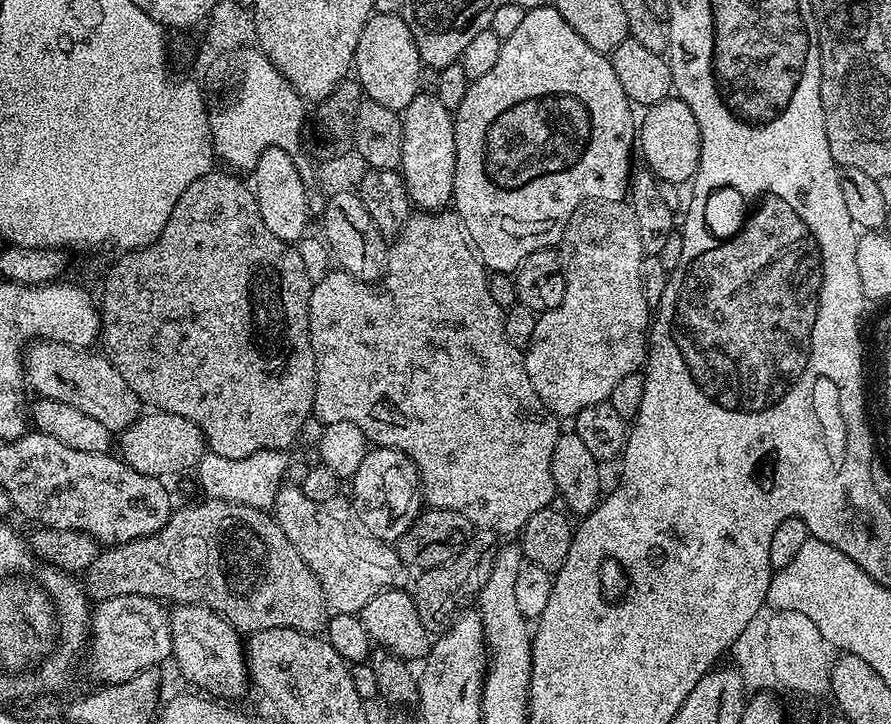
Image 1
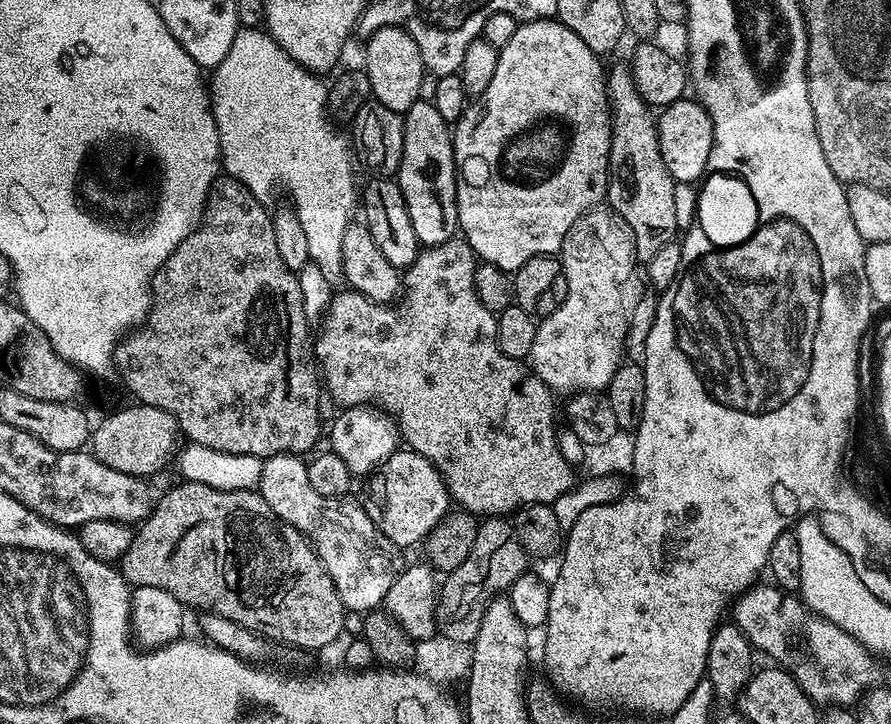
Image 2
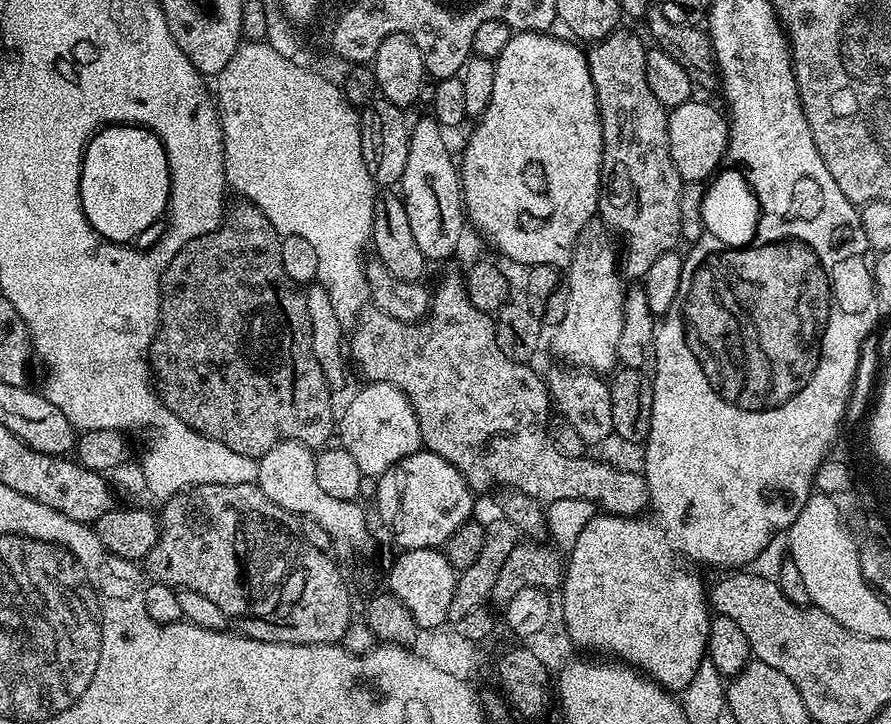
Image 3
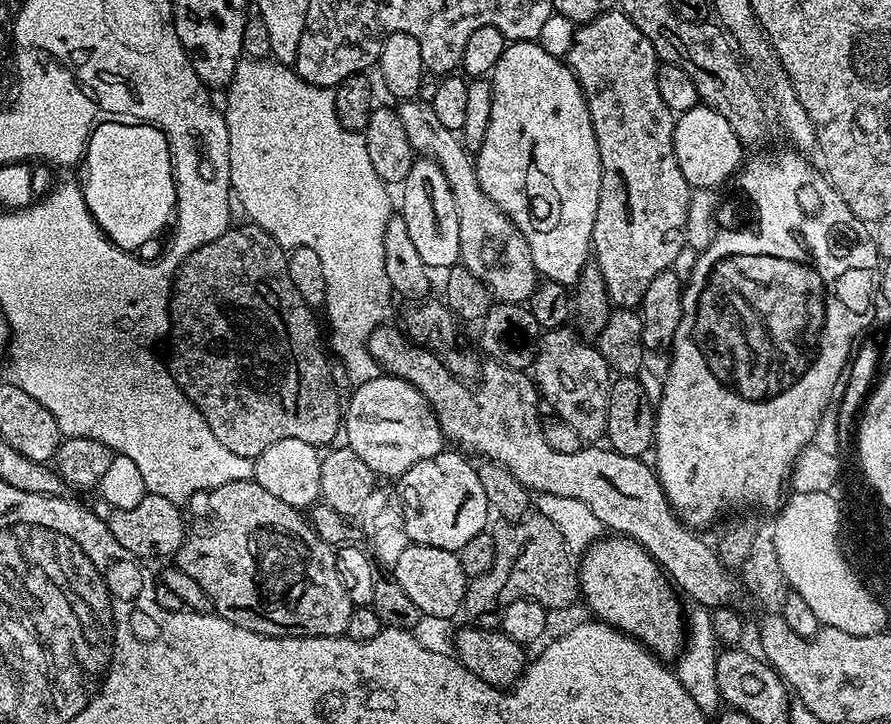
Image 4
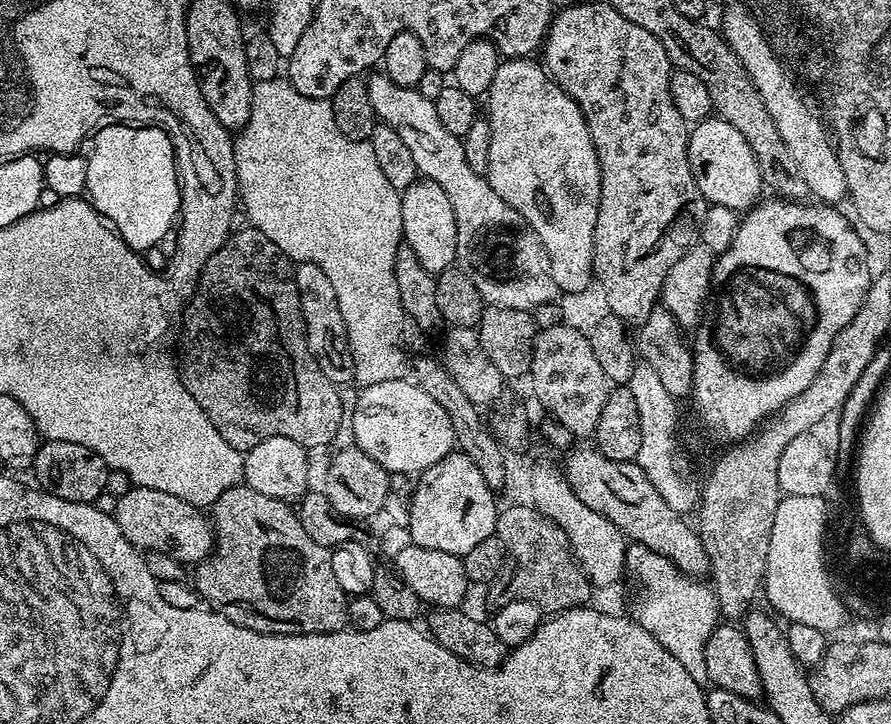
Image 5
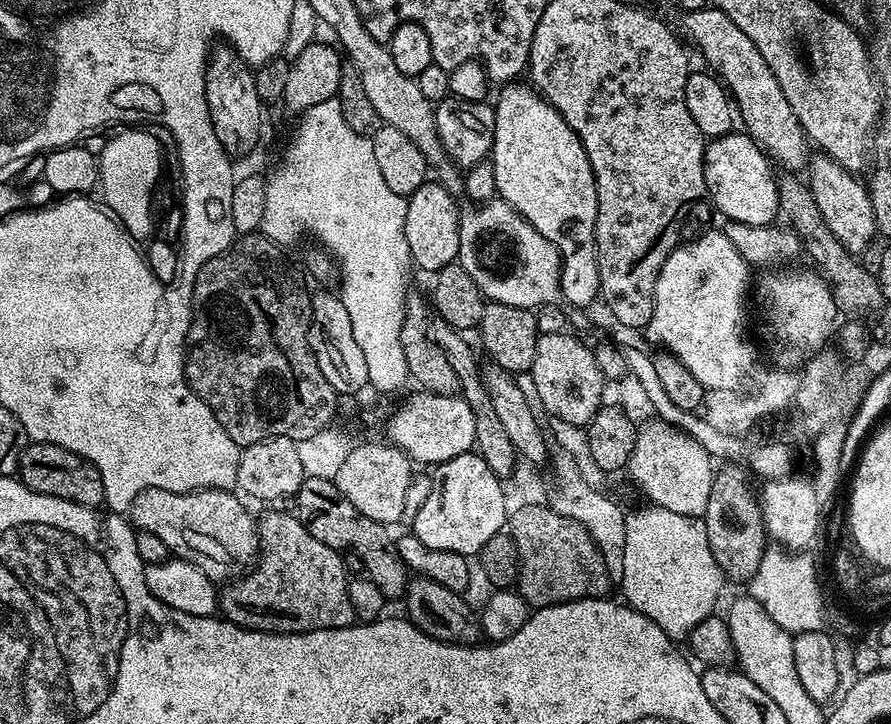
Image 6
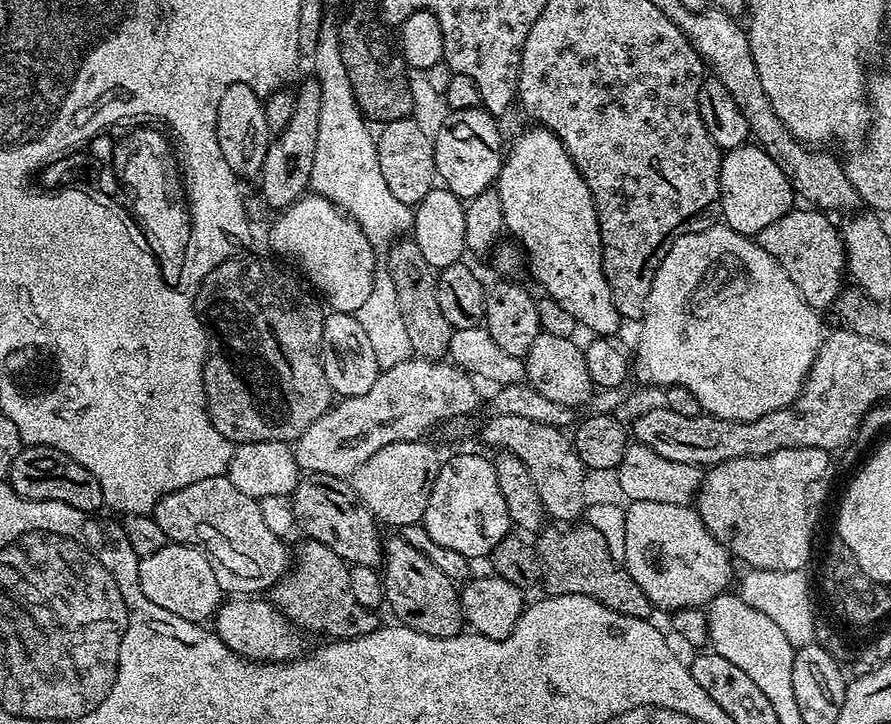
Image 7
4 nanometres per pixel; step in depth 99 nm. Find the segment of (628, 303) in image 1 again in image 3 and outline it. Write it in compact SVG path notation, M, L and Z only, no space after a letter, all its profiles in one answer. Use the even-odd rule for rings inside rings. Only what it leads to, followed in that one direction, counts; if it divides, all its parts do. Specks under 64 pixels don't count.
M593 218L580 232L576 247L572 253L572 262L566 269L568 286L568 305L560 324L555 325L552 336L552 348L561 356L563 363L577 368L586 368L589 372L608 374L617 367L616 347L618 334L622 332L622 310L624 309L625 281L618 267L618 248L612 245L613 237L603 220Z

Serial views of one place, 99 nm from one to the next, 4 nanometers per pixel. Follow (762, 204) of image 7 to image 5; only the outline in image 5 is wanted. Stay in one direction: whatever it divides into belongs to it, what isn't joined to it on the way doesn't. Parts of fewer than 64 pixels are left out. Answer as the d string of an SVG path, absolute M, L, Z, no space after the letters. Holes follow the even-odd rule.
M709 118L695 125L688 133L688 157L694 182L709 205L748 210L761 199L762 181L754 150L730 122Z

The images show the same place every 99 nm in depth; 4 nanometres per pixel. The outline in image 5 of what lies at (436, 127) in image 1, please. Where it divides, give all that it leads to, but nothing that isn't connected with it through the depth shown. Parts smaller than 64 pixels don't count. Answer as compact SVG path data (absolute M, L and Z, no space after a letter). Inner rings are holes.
M417 178L409 188L403 189L400 197L402 206L403 243L414 254L428 272L439 274L456 264L456 211L446 198L446 190L438 182Z

